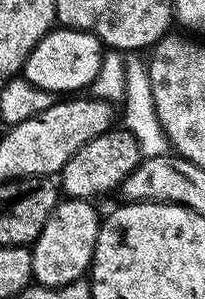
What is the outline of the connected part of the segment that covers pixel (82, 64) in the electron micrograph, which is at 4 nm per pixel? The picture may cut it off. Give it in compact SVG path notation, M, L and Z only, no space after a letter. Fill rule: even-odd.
M54 28L39 40L39 44L27 56L23 76L33 85L41 89L49 90L56 96L69 96L74 92L84 91L89 88L99 72L103 47L101 41L93 34L88 34L82 30L70 30L68 28Z

